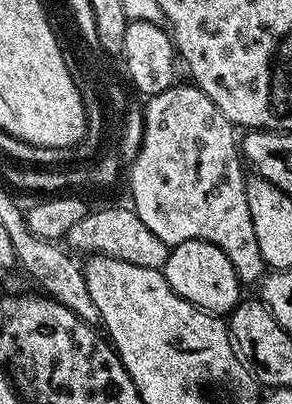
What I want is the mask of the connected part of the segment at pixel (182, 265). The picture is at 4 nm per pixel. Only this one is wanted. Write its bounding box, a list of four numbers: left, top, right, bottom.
[162,240,241,316]

